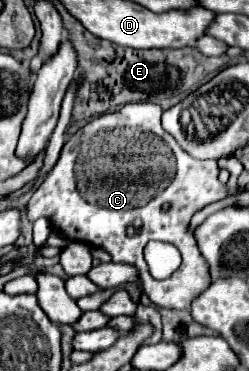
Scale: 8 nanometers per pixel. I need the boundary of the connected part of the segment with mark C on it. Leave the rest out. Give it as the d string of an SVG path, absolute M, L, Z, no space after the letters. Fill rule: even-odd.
M140 102L140 104L126 104L118 112L102 114L88 122L82 130L78 130L62 148L56 166L48 172L42 186L34 192L32 200L28 202L28 218L34 222L40 216L46 216L70 242L82 242L88 246L100 246L110 252L114 262L126 262L140 270L144 294L158 306L158 308L174 308L174 310L188 310L192 300L202 294L210 286L210 272L208 262L198 250L194 232L190 230L190 218L206 208L212 202L224 200L230 196L228 186L220 184L218 180L218 164L214 160L194 160L188 156L176 140L160 126L160 106ZM170 202L170 212L162 212L160 206ZM150 240L162 240L174 244L182 254L180 268L166 280L156 280L150 276L148 264L144 260L144 246Z

